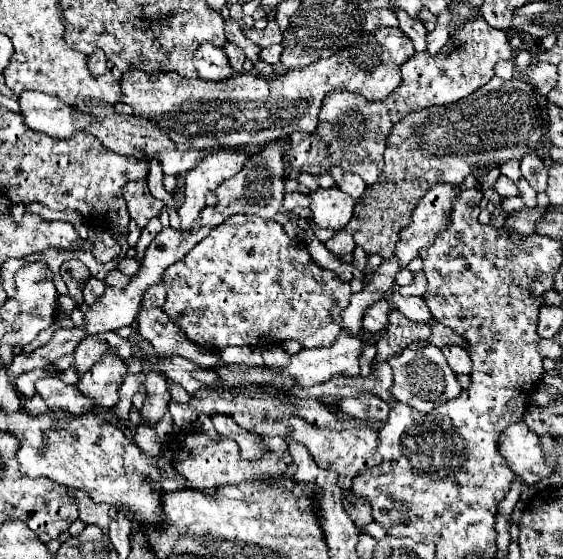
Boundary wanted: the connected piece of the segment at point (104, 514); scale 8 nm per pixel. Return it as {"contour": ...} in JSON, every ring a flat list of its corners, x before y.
{"contour":[[70,489,68,495,76,501,78,511,80,511,80,519,84,523,98,525,104,531,108,531,108,523,116,517,116,509,114,507,110,507,108,503,94,503,88,495,82,495,82,491]]}

